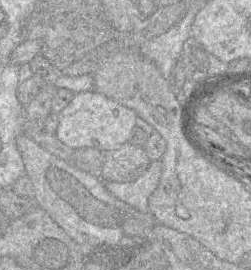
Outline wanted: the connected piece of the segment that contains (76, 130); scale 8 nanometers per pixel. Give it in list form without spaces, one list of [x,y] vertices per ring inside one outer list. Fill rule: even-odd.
[[[96,90],[75,93],[71,102],[58,114],[56,137],[69,148],[113,150],[129,142],[136,127],[136,112]]]

